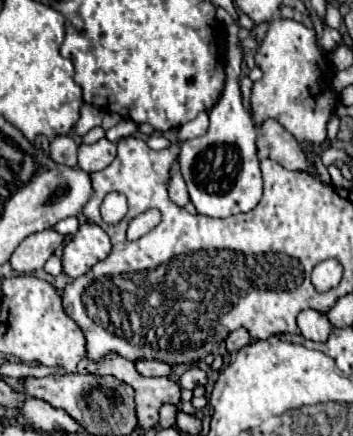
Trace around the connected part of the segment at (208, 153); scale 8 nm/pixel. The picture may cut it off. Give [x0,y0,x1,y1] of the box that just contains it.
[180,25,262,217]

